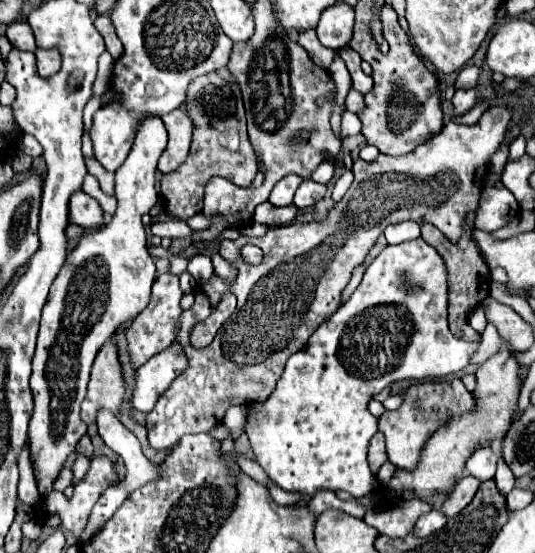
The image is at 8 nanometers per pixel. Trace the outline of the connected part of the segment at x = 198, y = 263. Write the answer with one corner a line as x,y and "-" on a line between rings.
195,254
195,256
189,260
187,270
193,274
193,278
195,278
197,282
209,282
211,276
213,276
213,264
211,264
209,254

